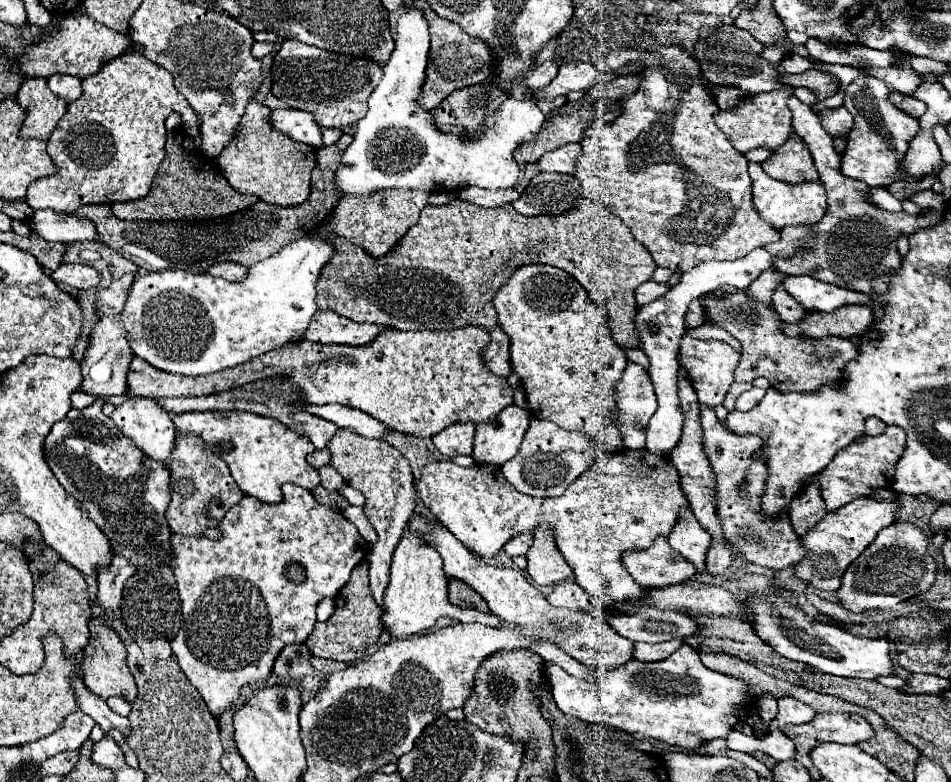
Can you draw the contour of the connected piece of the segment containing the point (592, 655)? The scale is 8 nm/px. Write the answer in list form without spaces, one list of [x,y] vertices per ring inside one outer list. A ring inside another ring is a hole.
[[[414,515],[412,523],[408,523],[410,531],[418,531],[428,539],[428,543],[434,543],[438,553],[444,559],[444,573],[448,577],[458,577],[464,583],[468,583],[474,591],[478,591],[484,601],[490,607],[490,613],[500,617],[502,621],[516,623],[520,627],[532,627],[546,633],[546,639],[552,641],[560,651],[570,655],[582,665],[596,667],[600,671],[610,671],[614,667],[622,667],[632,659],[634,643],[620,637],[616,631],[612,631],[606,623],[596,619],[592,613],[576,613],[576,611],[564,611],[552,607],[546,597],[522,575],[520,569],[506,569],[506,567],[494,567],[476,557],[472,551],[468,551],[452,533],[448,533],[444,527],[436,527],[428,519]]]

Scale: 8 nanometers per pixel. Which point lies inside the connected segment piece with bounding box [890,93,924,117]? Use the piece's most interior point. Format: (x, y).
(909, 104)

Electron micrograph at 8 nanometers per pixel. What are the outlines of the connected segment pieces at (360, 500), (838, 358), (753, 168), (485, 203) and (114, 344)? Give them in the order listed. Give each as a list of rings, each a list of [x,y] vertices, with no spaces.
[[[344,483],[340,489],[338,489],[338,493],[350,503],[350,505],[364,505],[366,503],[366,497],[358,491],[358,489],[354,489],[354,487],[350,487],[348,483]]]
[[[738,289],[734,293],[724,293],[716,297],[714,293],[702,295],[706,323],[716,323],[726,329],[732,337],[742,343],[742,357],[734,371],[736,381],[754,381],[756,377],[766,377],[772,387],[780,393],[790,391],[816,391],[822,385],[838,383],[844,365],[854,359],[858,349],[850,339],[842,337],[788,337],[782,333],[780,317],[774,313],[770,303],[758,301],[746,291]]]
[[[750,163],[750,177],[752,177],[752,191],[754,191],[754,205],[762,219],[780,227],[788,225],[804,225],[804,223],[818,223],[824,213],[828,211],[826,191],[822,183],[787,184],[768,177],[758,163]]]
[[[464,187],[458,191],[458,197],[464,201],[472,201],[480,207],[500,207],[504,203],[512,203],[520,197],[516,189],[502,189],[502,191],[488,191],[478,187]]]
[[[124,275],[112,281],[106,289],[96,293],[94,307],[98,311],[98,321],[92,327],[92,333],[88,337],[88,347],[84,351],[84,359],[80,361],[80,371],[82,371],[80,391],[82,393],[88,393],[100,399],[110,395],[126,395],[124,379],[128,371],[128,359],[132,359],[132,349],[128,347],[128,341],[124,337],[120,311],[124,309],[124,299],[128,297],[128,287],[132,285],[132,281],[134,281],[132,275]]]

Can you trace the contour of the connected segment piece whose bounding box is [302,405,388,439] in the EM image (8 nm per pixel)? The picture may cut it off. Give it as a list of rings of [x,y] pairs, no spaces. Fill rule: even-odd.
[[[302,405],[302,411],[308,411],[316,417],[336,423],[342,429],[350,429],[350,431],[370,437],[370,439],[378,439],[378,437],[382,439],[388,433],[388,427],[384,427],[370,415],[366,415],[358,409],[346,407],[346,405]]]

